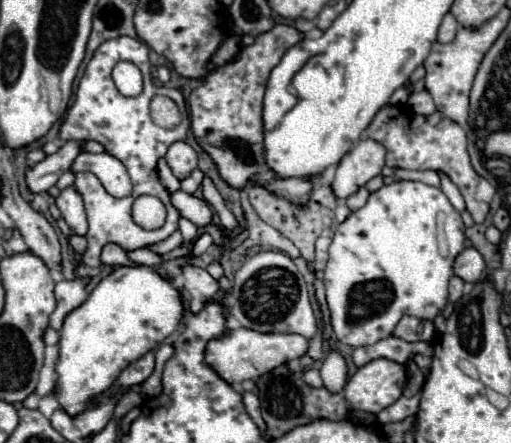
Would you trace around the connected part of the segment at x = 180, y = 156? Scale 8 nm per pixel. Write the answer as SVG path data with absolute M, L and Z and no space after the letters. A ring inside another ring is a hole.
M174 142L166 152L166 162L178 180L188 178L198 168L196 152L186 142Z

